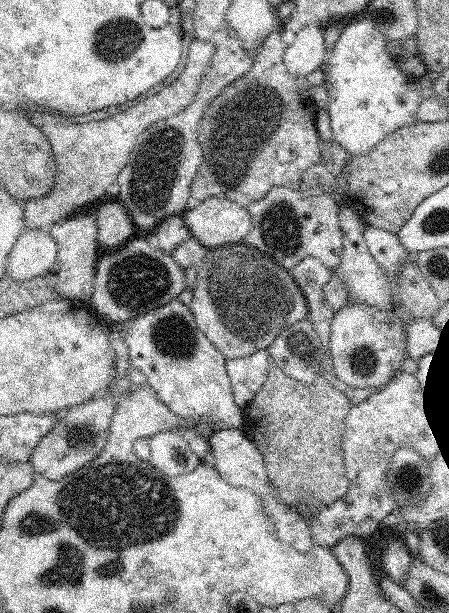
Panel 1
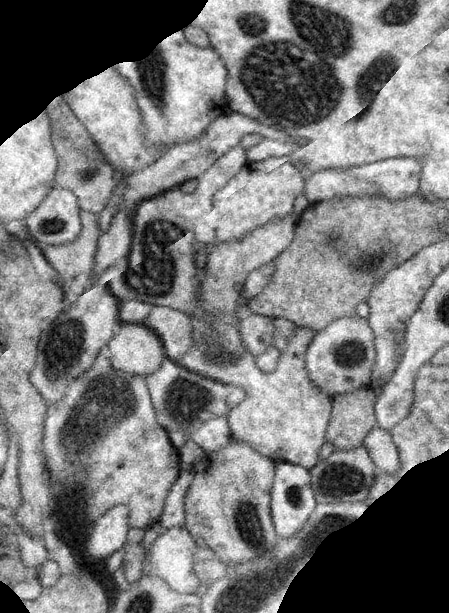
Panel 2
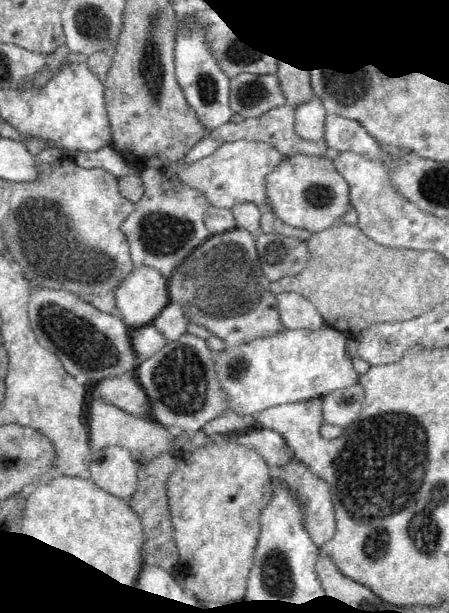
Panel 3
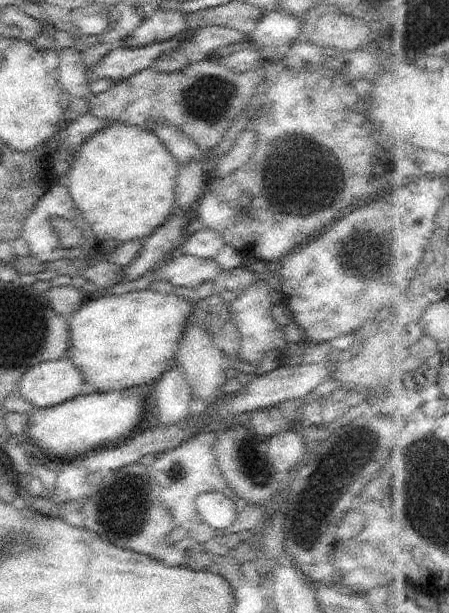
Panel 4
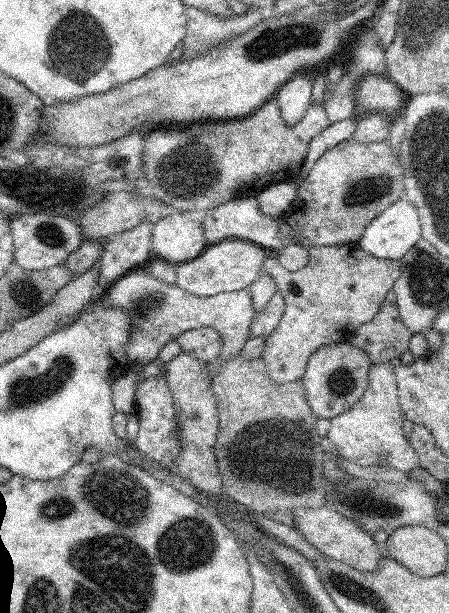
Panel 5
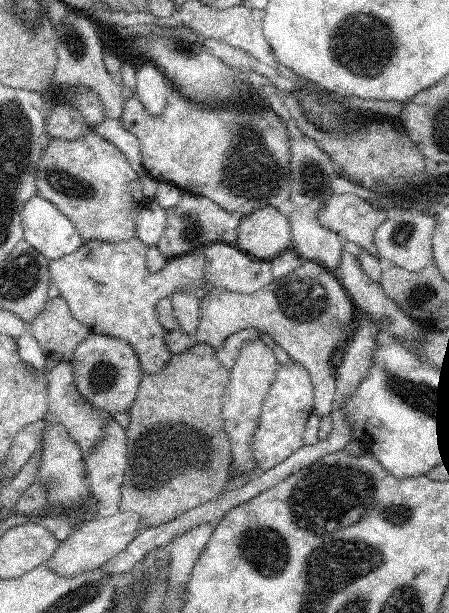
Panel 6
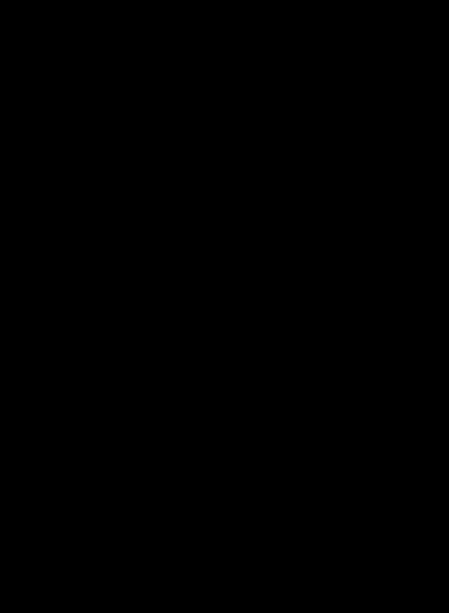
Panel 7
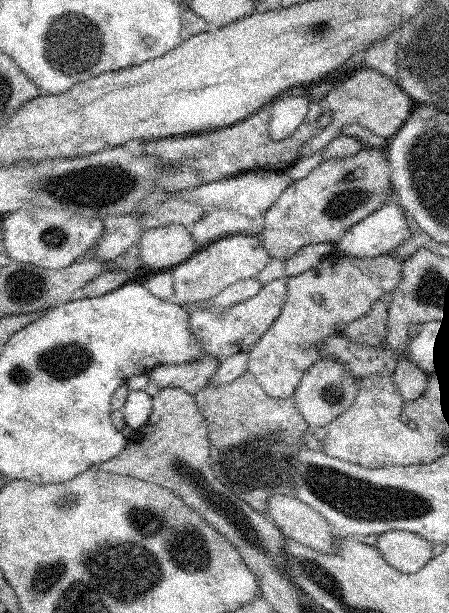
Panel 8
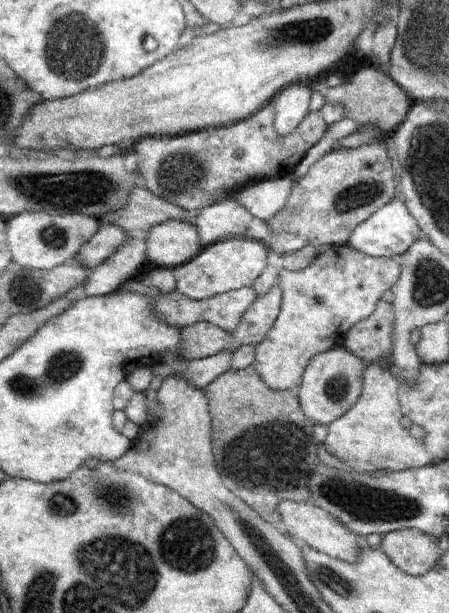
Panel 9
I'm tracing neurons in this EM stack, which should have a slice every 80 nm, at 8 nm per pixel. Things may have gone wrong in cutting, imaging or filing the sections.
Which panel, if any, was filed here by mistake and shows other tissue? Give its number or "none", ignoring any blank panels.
4

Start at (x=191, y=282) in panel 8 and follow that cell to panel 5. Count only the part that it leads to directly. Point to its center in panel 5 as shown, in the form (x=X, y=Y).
(x=231, y=265)

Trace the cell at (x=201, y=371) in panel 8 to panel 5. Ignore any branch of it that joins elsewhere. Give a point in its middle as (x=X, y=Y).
(x=158, y=313)

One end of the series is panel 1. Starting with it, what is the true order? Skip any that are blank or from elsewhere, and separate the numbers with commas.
1, 3, 2, 6, 5, 9, 8

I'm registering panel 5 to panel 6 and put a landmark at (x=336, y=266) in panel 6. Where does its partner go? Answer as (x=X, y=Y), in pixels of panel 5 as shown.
(x=112, y=266)

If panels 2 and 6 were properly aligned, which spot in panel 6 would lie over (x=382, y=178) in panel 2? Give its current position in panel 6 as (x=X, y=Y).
(x=195, y=522)

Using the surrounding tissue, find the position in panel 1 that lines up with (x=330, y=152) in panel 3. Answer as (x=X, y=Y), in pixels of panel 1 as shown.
(x=404, y=361)

